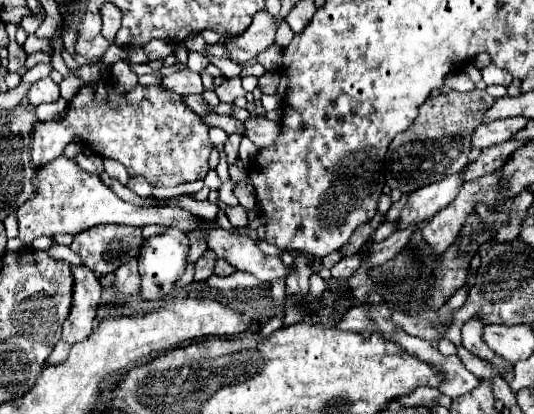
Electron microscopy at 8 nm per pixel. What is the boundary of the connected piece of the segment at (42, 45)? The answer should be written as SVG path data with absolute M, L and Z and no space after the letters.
M34 33L28 35L28 39L26 39L26 43L24 43L24 49L26 49L26 53L36 53L36 51L50 53L50 51L52 51L50 41L48 41L48 39L40 39L40 37L36 37Z

